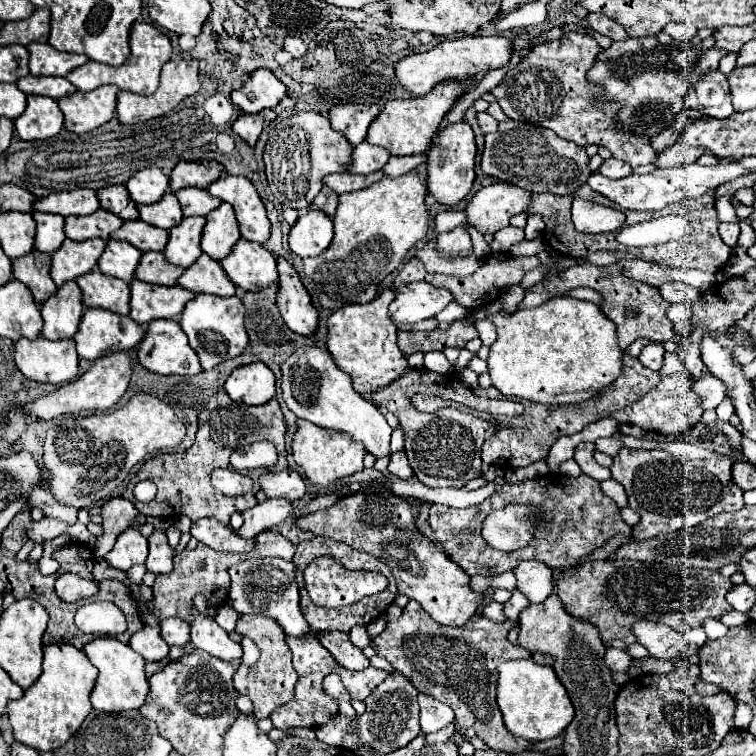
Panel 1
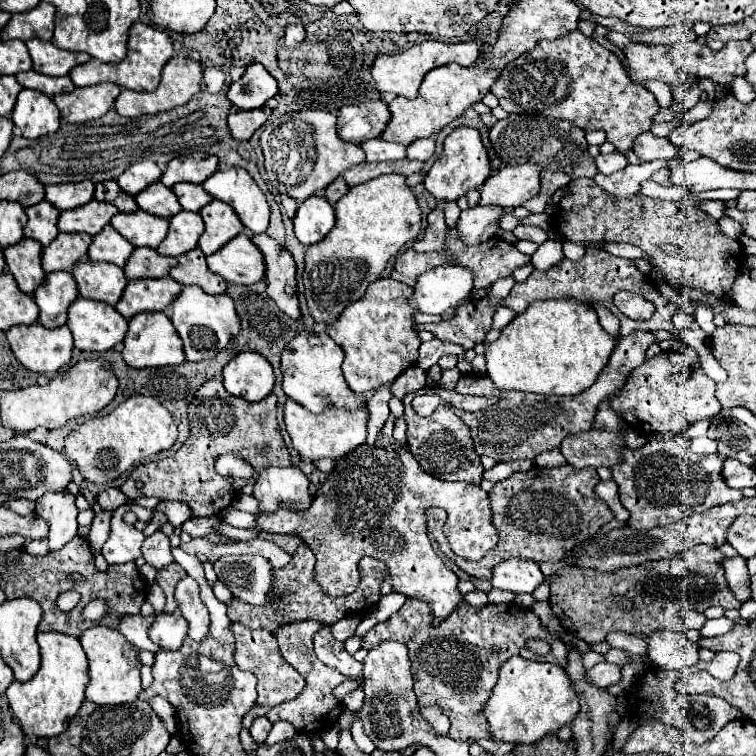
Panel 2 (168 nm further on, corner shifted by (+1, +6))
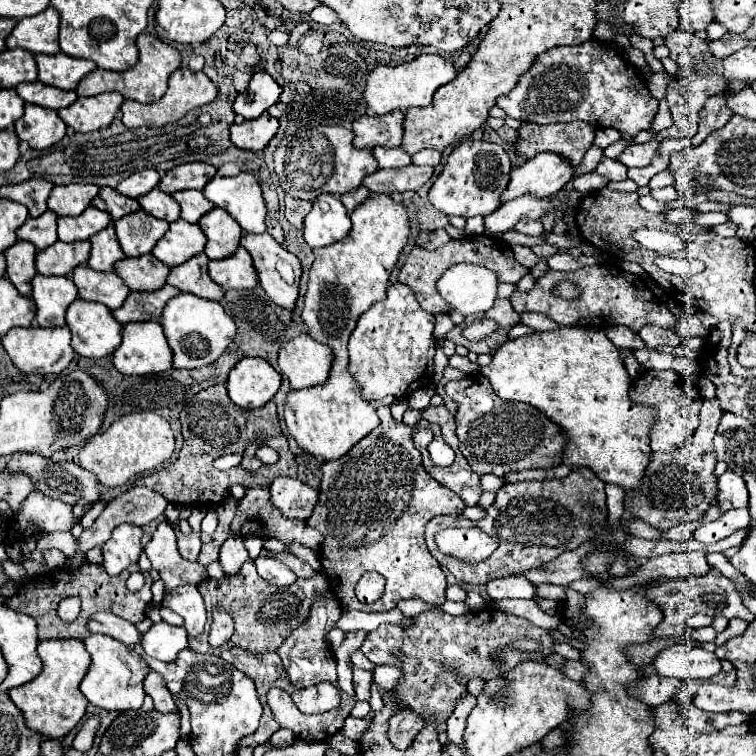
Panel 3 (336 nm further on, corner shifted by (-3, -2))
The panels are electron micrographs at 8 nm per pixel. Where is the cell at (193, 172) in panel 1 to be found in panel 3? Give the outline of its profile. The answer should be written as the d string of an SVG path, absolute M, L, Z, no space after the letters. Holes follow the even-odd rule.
M184 163L170 169L158 183L164 193L176 193L182 189L202 189L212 177L216 169L206 163Z

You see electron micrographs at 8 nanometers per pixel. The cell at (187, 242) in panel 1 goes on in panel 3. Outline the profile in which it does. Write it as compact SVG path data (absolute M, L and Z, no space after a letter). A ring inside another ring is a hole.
M184 219L170 223L170 229L152 249L152 255L166 263L168 267L176 267L196 253L202 253L206 247L206 237L198 225L192 225Z

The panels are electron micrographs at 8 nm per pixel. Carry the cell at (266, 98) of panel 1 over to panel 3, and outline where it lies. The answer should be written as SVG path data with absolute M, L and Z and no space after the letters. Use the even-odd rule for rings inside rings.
M254 73L246 91L238 93L234 101L234 113L244 119L258 119L270 105L278 101L282 87L268 73Z

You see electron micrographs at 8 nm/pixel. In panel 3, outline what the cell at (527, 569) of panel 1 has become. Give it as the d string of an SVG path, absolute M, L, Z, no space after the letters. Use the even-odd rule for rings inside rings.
M510 575L510 577L490 581L486 585L486 593L490 595L492 601L500 601L500 599L532 599L536 595L536 589L522 575Z

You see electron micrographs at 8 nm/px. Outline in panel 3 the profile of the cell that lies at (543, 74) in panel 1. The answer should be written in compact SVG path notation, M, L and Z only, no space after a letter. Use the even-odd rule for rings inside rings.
M590 39L578 47L552 47L546 53L542 53L532 69L520 77L516 87L508 93L498 97L496 105L514 119L522 119L526 123L566 123L566 121L586 121L598 129L602 127L614 127L618 131L628 131L630 135L636 135L642 129L648 129L656 111L658 101L650 95L646 83L642 89L638 85L642 83L642 77L638 75L638 69L634 65L628 65L628 61L622 57L622 53L610 49L608 45L600 43L598 39Z

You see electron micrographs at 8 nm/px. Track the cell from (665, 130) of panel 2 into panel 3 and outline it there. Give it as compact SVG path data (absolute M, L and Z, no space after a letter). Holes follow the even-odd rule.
M718 93L706 101L706 105L700 111L700 125L698 133L692 137L692 145L700 145L708 137L708 133L722 129L730 121L734 113L726 105L726 97L728 97L726 93Z

